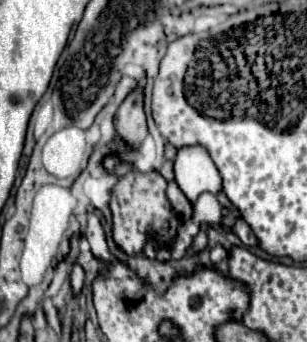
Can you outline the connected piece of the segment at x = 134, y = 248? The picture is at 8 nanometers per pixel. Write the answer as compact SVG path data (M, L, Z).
M131 167L111 189L109 205L113 213L113 239L125 253L141 253L149 235L159 243L159 247L163 247L165 243L173 243L179 227L179 217L175 215L165 189L167 181L157 171L139 173Z

